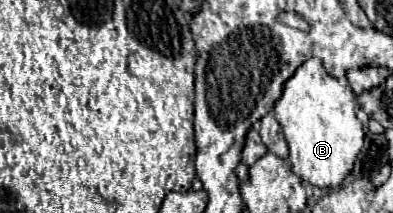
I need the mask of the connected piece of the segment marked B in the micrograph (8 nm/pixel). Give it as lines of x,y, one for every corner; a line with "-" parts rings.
318,58
304,62
284,84
284,94
274,106
276,120
284,128
290,146
292,172
318,188
334,188
354,168
364,144
364,130
354,114
356,94
332,78

